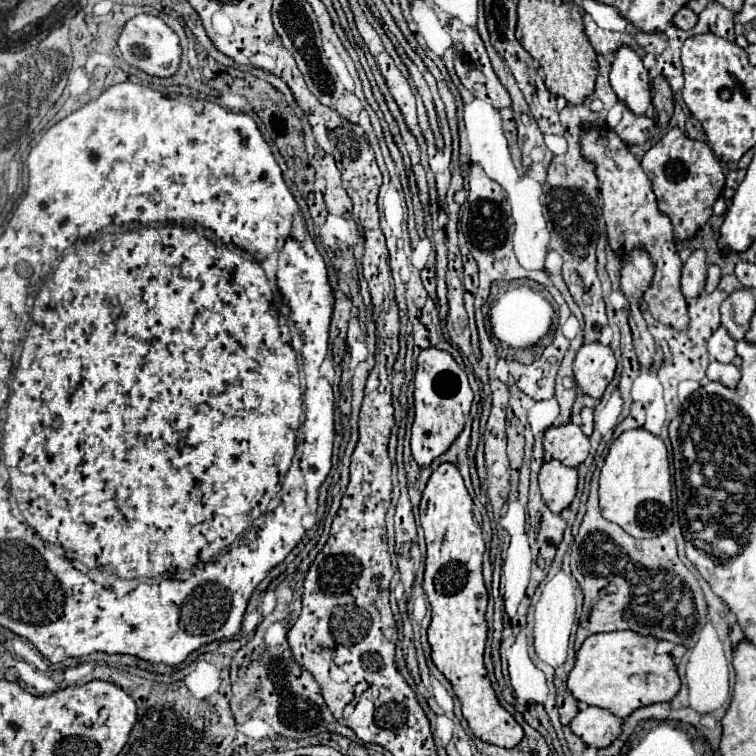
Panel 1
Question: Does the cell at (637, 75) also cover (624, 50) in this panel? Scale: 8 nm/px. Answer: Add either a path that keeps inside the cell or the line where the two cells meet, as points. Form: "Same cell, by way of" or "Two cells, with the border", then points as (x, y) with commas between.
Same cell, by way of (633, 64)

